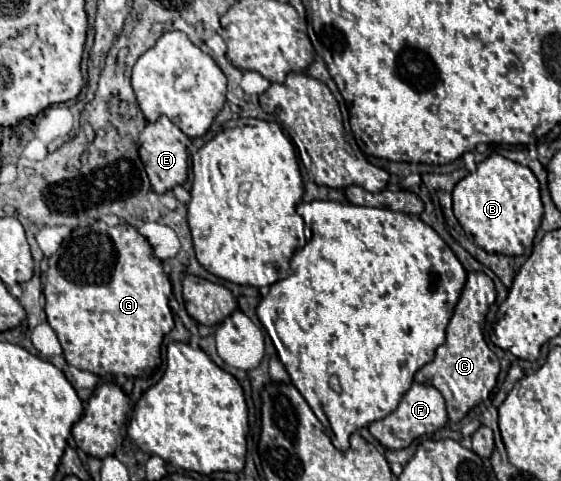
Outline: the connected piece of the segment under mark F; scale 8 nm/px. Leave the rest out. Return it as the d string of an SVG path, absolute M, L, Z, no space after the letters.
M412 383L412 387L402 395L400 405L396 411L392 411L388 417L374 421L370 425L370 433L386 447L386 449L404 449L408 447L416 437L426 435L426 433L434 433L438 429L442 429L448 421L448 413L446 413L446 405L444 405L444 397L440 395L440 391L432 385L424 385L424 383Z

